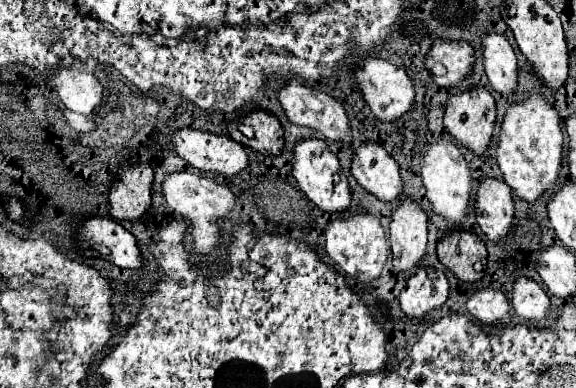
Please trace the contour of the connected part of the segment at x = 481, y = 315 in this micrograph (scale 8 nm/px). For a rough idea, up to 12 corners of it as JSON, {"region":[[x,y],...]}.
{"region":[[479,289],[467,311],[481,325],[509,319],[509,299],[495,289]]}

